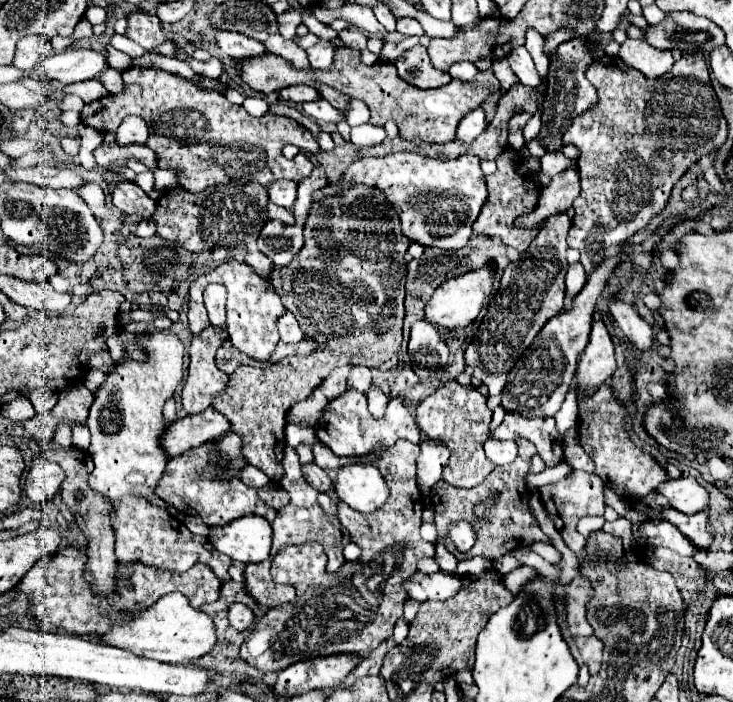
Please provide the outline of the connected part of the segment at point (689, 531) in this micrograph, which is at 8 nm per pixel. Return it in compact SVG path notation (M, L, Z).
M670 509L664 513L664 519L674 523L698 547L710 547L712 525L710 525L710 517L706 511L694 513L694 515L684 515L684 513L676 513L676 509Z

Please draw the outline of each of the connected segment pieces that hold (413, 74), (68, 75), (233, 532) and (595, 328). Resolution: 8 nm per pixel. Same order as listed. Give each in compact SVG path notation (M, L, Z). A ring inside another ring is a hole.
M416 45L410 51L406 51L396 61L396 67L398 67L398 75L404 81L408 81L410 85L416 85L420 89L434 89L434 87L442 87L452 81L452 77L448 73L432 67L430 57L422 45Z
M66 49L40 63L36 73L40 77L46 75L50 81L60 81L68 85L94 79L104 69L108 69L108 61L102 53L92 49Z
M240 517L224 527L210 527L212 545L234 561L260 563L270 555L272 527L264 517Z
M596 313L590 333L590 343L578 361L578 371L576 371L578 397L598 389L614 371L616 371L614 343L602 321L602 313Z

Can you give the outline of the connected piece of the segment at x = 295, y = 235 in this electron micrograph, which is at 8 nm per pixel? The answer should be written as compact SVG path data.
M268 221L260 231L258 249L268 255L278 267L288 265L304 245L300 225L284 225L282 221Z

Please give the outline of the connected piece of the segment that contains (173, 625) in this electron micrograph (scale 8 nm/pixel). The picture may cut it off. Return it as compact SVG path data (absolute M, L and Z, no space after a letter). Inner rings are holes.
M168 593L160 597L160 601L156 601L140 617L130 619L126 615L114 613L110 619L112 619L112 629L102 637L108 645L120 647L120 649L132 651L134 655L150 657L162 663L198 661L200 657L210 653L218 643L214 619L208 617L204 611L194 609L182 593Z

